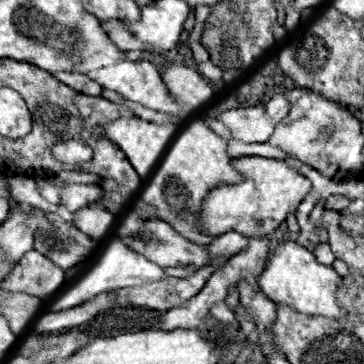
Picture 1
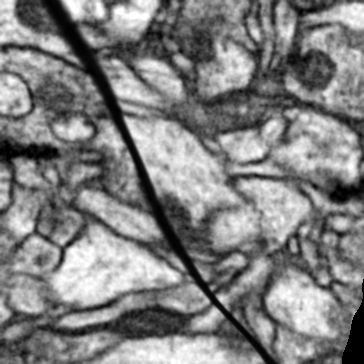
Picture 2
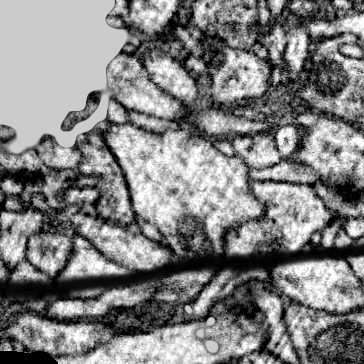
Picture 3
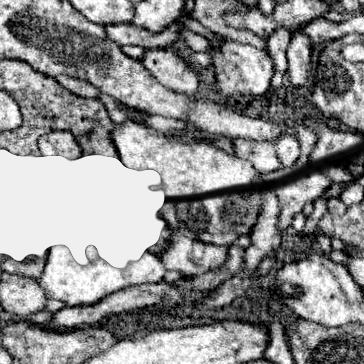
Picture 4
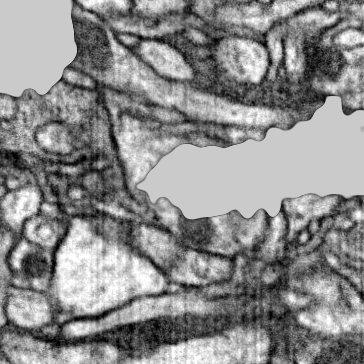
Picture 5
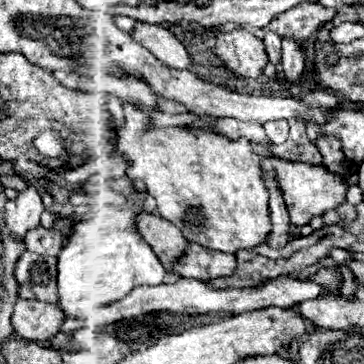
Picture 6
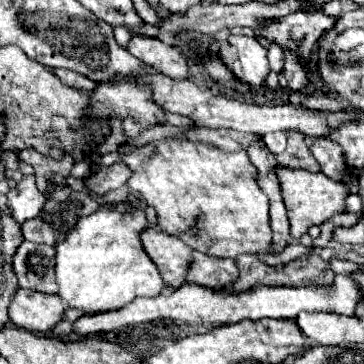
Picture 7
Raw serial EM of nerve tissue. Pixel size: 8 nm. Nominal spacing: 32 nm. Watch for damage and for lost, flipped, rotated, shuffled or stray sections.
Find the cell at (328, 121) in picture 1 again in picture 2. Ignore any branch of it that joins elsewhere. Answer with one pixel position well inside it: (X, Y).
(327, 151)

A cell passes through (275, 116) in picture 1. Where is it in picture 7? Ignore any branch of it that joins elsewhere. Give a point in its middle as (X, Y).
(276, 144)

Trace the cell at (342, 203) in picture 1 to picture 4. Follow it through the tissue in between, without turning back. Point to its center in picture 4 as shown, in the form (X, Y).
(352, 195)

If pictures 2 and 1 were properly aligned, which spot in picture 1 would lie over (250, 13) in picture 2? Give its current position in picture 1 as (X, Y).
(276, 21)

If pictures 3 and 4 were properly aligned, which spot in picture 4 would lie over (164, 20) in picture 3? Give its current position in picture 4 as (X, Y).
(166, 20)

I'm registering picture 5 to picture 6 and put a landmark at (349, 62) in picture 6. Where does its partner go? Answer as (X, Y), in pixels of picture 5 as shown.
(351, 69)

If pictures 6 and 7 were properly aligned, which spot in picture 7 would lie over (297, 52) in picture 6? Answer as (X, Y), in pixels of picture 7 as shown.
(299, 58)

